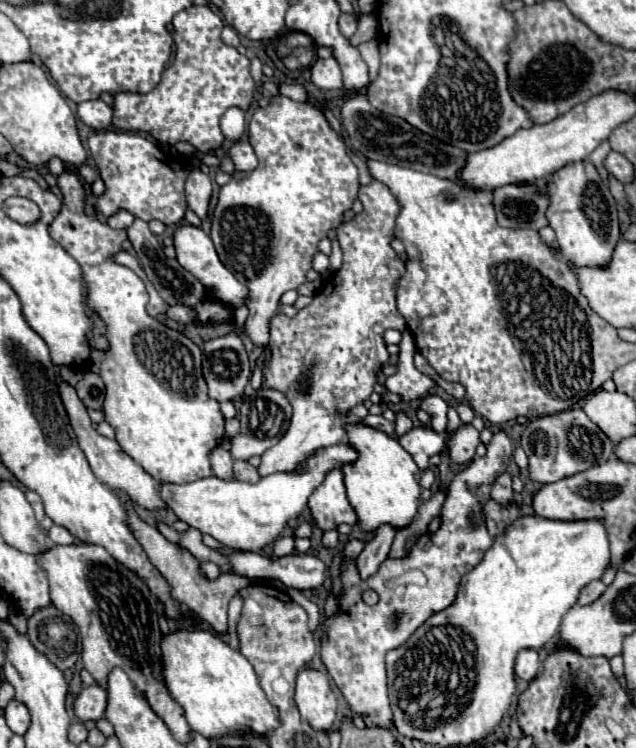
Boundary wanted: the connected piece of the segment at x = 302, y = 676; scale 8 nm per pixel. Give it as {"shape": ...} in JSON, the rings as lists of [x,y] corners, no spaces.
{"shape":[[[315,669],[297,673],[295,703],[303,721],[317,731],[329,731],[337,717],[337,695],[329,685],[329,677]]]}

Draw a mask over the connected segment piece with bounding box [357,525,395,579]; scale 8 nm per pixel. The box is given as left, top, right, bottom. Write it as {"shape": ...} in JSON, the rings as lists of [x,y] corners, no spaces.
{"shape":[[[379,525],[375,529],[373,539],[367,543],[367,547],[357,557],[359,575],[363,579],[371,577],[379,569],[379,565],[387,559],[391,543],[393,543],[393,537],[395,537],[395,527],[391,527],[391,525]]]}

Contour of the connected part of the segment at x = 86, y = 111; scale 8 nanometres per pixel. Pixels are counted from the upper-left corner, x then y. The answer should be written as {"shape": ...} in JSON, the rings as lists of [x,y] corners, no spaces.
{"shape":[[[101,99],[79,103],[77,113],[79,113],[79,119],[95,131],[107,131],[113,123],[113,109],[105,105]]]}

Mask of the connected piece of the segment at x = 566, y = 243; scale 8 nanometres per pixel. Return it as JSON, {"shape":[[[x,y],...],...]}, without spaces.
{"shape":[[[589,161],[569,163],[561,167],[545,183],[549,209],[547,221],[557,233],[557,243],[567,261],[573,265],[603,267],[609,263],[615,243],[619,241],[619,223],[617,223],[617,203],[609,193],[609,187],[601,179],[599,171]]]}

